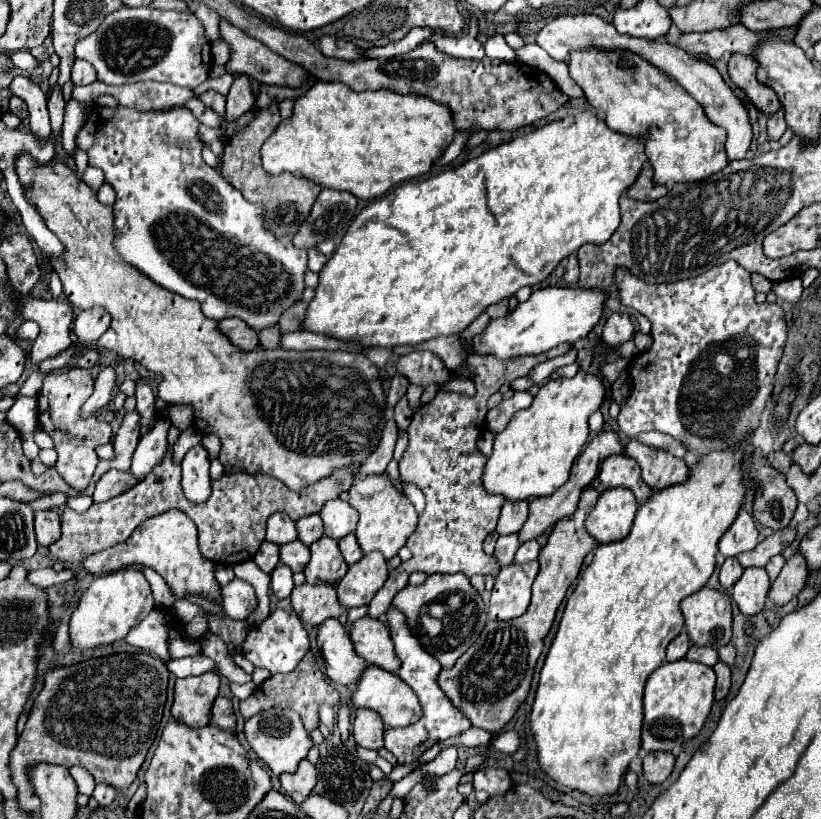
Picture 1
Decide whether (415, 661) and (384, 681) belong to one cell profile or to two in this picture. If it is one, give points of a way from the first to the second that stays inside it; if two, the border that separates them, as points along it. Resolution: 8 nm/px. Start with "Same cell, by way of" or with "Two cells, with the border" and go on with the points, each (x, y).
Two cells, with the border (387, 729), (411, 726), (423, 716), (423, 710), (416, 693), (397, 673)

